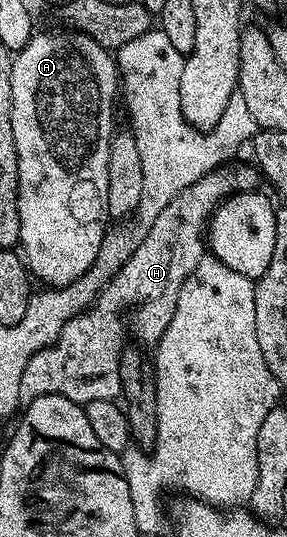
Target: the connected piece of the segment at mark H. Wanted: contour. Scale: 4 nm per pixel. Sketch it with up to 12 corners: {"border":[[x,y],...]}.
{"border":[[215,169],[153,219],[94,305],[25,363],[24,402],[120,396],[127,316],[158,345],[215,208],[261,181]]}

